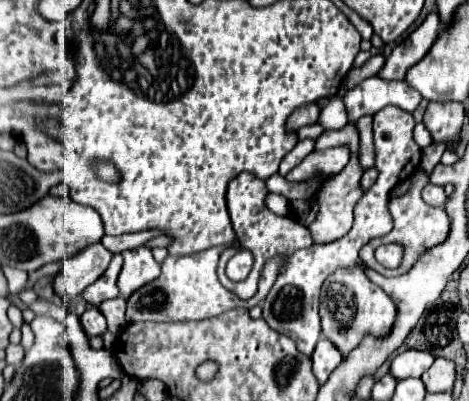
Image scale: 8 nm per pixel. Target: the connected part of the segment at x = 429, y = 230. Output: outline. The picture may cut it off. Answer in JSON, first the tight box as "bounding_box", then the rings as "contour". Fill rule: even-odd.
{"bounding_box":[360,167,450,277],"contour":[[[418,167],[412,175],[412,181],[414,181],[414,189],[410,189],[410,193],[406,193],[406,197],[400,197],[400,199],[392,199],[390,201],[390,213],[394,217],[394,229],[384,235],[384,237],[378,237],[374,241],[370,241],[370,245],[364,245],[362,247],[362,253],[360,253],[360,259],[374,271],[386,275],[386,277],[396,277],[396,275],[402,275],[406,273],[406,269],[410,269],[410,263],[414,263],[414,257],[418,257],[418,253],[422,253],[422,249],[432,249],[434,245],[440,245],[444,239],[446,239],[446,233],[450,231],[450,219],[446,217],[446,211],[442,207],[430,207],[422,201],[420,197],[420,189],[429,183],[429,176],[424,175],[421,167]],[[384,243],[400,243],[404,247],[404,259],[400,263],[400,267],[396,269],[386,269],[382,267],[376,257],[374,257],[374,251],[378,245],[384,245]]]}

